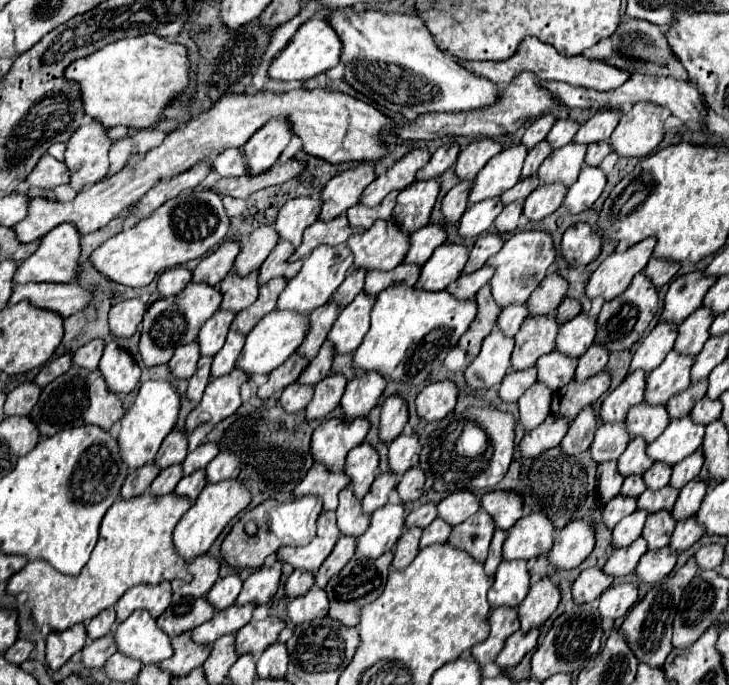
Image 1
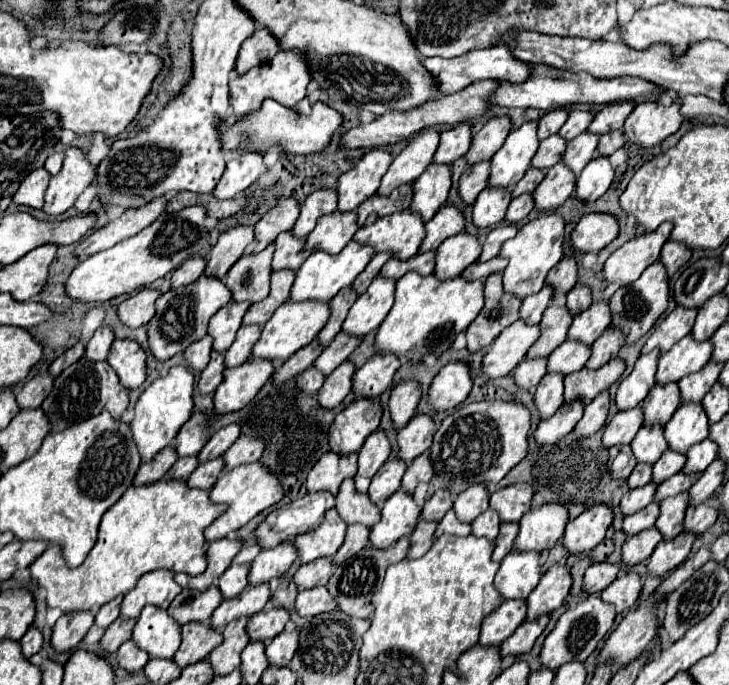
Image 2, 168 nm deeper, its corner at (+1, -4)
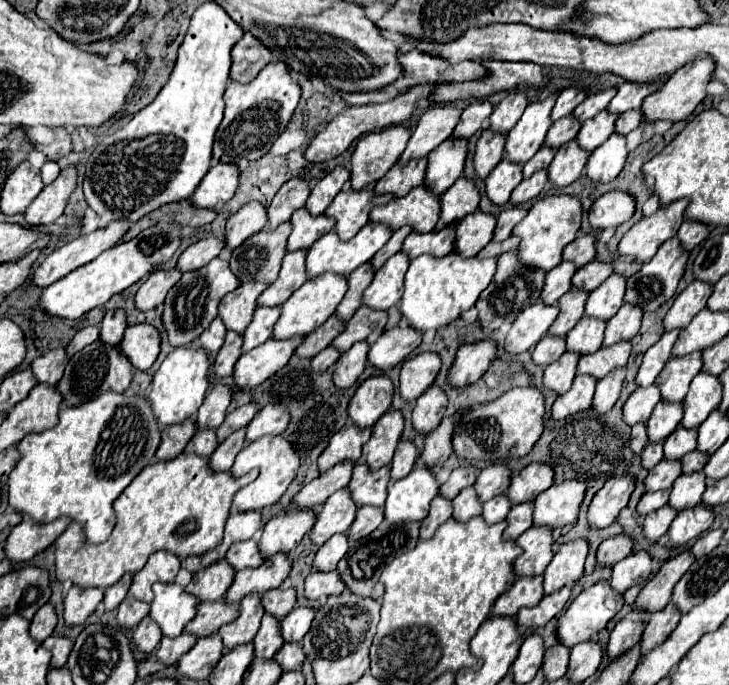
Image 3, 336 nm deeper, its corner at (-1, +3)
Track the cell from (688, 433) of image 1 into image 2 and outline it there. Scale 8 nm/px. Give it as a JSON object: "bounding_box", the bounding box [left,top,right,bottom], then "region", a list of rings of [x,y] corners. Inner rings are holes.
{"bounding_box":[664,401,708,453],"region":[[[686,401],[672,415],[668,425],[664,425],[664,437],[668,447],[686,453],[694,443],[700,443],[708,437],[708,417],[704,407],[694,401]]]}

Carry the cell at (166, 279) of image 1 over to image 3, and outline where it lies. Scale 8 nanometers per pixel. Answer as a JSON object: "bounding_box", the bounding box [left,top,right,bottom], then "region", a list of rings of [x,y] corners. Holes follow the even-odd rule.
{"bounding_box":[178,238,224,272],"region":[[[202,238],[196,244],[188,246],[180,258],[178,258],[178,270],[180,272],[190,272],[190,270],[198,270],[202,266],[206,266],[212,258],[216,258],[220,254],[220,250],[224,248],[224,240],[222,238]]]}

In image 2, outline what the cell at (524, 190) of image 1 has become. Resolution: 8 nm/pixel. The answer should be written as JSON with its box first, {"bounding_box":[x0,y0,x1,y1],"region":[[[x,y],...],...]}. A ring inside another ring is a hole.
{"bounding_box":[512,167,546,197],"region":[[[530,167],[530,169],[526,171],[526,175],[516,183],[516,187],[514,187],[514,191],[512,191],[512,197],[518,197],[518,195],[522,195],[522,193],[532,193],[532,191],[540,185],[540,181],[544,179],[544,175],[546,175],[544,169]]]}

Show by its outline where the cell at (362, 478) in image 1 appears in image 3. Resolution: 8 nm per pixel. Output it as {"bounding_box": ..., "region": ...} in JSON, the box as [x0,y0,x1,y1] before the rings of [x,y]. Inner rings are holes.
{"bounding_box":[362,410,404,472],"region":[[[388,410],[374,426],[372,436],[364,444],[362,454],[366,460],[366,466],[374,472],[386,464],[392,462],[398,438],[404,428],[404,418],[398,410]]]}

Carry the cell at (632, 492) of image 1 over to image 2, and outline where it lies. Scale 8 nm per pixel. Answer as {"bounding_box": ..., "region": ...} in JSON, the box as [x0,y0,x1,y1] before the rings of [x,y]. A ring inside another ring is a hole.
{"bounding_box":[628,465,652,489],"region":[[[636,465],[634,467],[634,471],[632,471],[632,475],[628,477],[628,485],[630,485],[630,489],[634,489],[634,487],[642,487],[642,485],[646,485],[646,483],[650,483],[652,481],[652,465]]]}

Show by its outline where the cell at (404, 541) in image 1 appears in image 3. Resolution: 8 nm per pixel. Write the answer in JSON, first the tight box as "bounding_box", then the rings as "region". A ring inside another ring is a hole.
{"bounding_box":[420,496,452,540],"region":[[[436,496],[430,504],[430,512],[426,516],[426,520],[420,526],[420,540],[430,540],[434,536],[434,532],[452,516],[452,502]]]}

